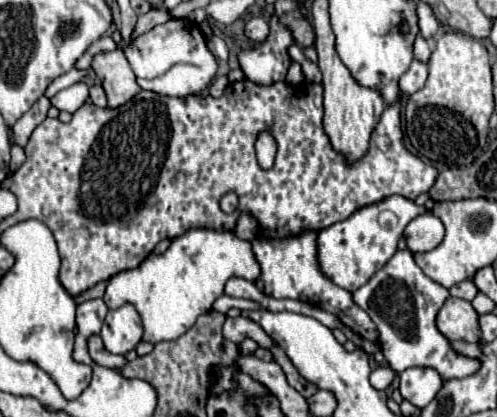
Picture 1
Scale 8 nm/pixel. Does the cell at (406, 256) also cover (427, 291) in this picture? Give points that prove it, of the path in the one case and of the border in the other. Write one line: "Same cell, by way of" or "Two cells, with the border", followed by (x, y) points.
Same cell, by way of (414, 269)

